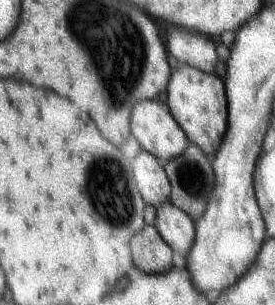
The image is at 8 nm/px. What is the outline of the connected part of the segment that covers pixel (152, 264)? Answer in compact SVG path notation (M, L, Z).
M148 224L135 235L131 245L135 253L135 265L144 272L167 273L179 263L171 247L163 241L157 229Z

